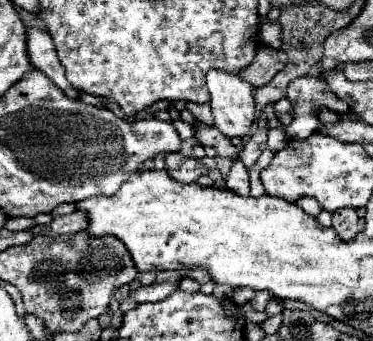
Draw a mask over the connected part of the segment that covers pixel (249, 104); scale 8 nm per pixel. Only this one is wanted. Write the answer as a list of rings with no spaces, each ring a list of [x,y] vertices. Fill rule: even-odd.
[[[210,69],[206,73],[206,85],[210,91],[214,125],[226,137],[246,137],[256,117],[252,85],[220,69]]]

